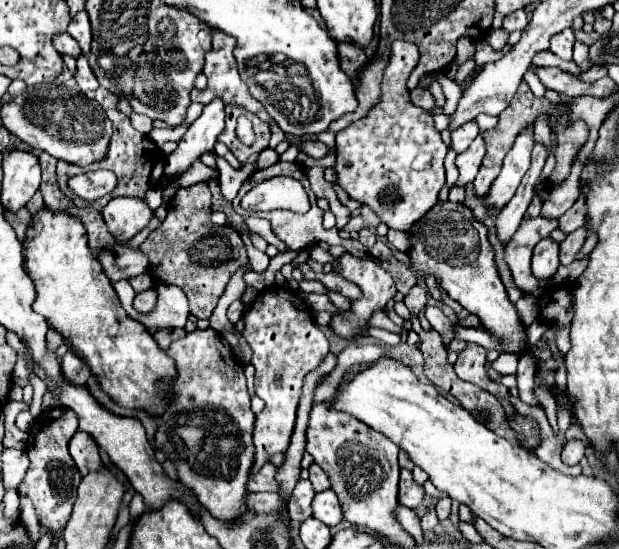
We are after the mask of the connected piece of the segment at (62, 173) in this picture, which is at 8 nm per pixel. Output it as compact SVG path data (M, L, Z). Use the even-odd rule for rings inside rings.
M59 161L57 163L57 181L59 181L59 187L61 191L67 191L67 181L73 177L73 175L79 175L87 171L87 167L79 167L79 165L67 165L67 161Z

